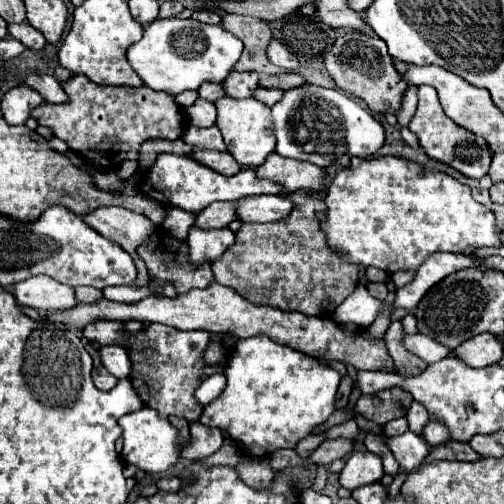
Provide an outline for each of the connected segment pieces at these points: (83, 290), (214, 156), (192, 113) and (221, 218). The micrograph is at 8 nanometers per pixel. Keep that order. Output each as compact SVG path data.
M75 287L75 293L77 293L77 299L87 305L93 305L103 299L103 293L95 287Z
M195 149L193 159L203 163L209 169L215 169L221 175L237 175L241 171L241 165L235 161L231 153L221 151L207 151L207 149Z
M197 99L191 107L187 107L187 115L189 115L191 125L195 127L215 125L215 105L205 99Z
M217 201L197 215L195 225L201 229L219 229L219 227L227 227L235 219L237 219L237 201L229 201L229 203Z

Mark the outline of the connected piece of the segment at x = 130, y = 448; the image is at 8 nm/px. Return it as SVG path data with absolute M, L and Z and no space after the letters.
M141 407L139 411L133 411L121 417L119 425L123 427L123 453L121 455L127 463L147 473L161 473L177 463L179 451L181 451L179 441L177 441L179 431L175 431L175 427L167 419L159 417L157 411L149 407Z

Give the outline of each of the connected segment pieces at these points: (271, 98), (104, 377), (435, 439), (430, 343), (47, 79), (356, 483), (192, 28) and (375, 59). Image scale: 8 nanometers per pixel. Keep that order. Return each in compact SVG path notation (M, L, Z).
M259 87L257 91L255 91L255 99L259 99L261 103L265 103L267 107L273 107L277 101L281 101L281 97L283 97L283 89L267 89L267 87Z
M97 367L97 369L93 369L93 383L97 389L109 391L117 385L117 379L113 375L109 375L109 371L105 367Z
M429 423L423 431L423 437L431 447L435 447L435 445L441 445L449 439L449 431L445 431L443 423Z
M417 333L417 335L405 335L403 345L411 353L415 353L417 357L421 357L427 363L437 363L437 361L441 361L443 357L447 357L451 353L449 347L445 347L445 345L437 343L435 339L429 339L427 335L421 335L421 333Z
M27 73L27 77L25 77L23 83L29 83L29 87L33 91L37 91L49 103L65 103L65 99L67 99L61 83L55 77L51 77L51 75Z
M353 453L343 471L341 471L341 485L349 491L369 485L369 483L377 483L383 477L383 463L381 457L375 453Z
M155 19L145 27L143 39L129 47L127 59L143 83L155 91L179 95L187 89L199 89L201 83L223 83L241 57L243 43L221 25L203 25L195 19Z
M357 31L347 33L339 37L333 49L325 55L325 67L341 91L363 99L371 111L393 113L393 115L399 113L407 83L397 73L393 57L387 53L387 45L383 39L369 37Z

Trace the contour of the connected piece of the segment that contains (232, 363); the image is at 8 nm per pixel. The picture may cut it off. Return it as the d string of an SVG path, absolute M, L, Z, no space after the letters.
M269 337L239 339L231 351L225 377L227 387L205 407L199 421L227 431L239 447L259 459L277 449L295 447L299 439L325 423L335 411L335 393L341 379L327 363L279 345Z

